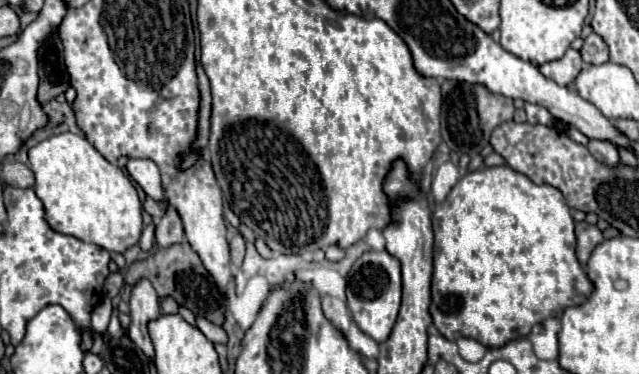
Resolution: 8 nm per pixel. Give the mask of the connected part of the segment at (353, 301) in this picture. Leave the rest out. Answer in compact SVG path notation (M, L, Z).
M386 251L364 253L350 269L348 283L346 283L346 303L352 313L354 323L362 333L372 337L376 343L388 339L400 309L400 263L396 257L388 255Z

